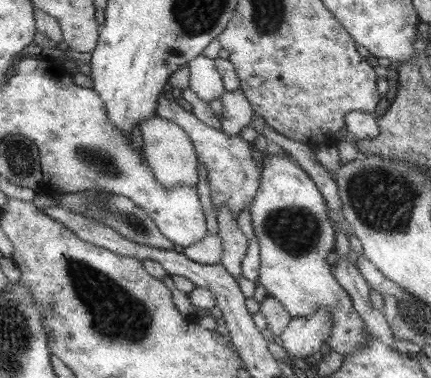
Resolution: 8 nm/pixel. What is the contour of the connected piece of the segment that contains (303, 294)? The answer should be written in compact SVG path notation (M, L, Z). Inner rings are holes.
M265 150L265 161L261 171L261 187L257 190L249 210L253 230L260 245L260 275L257 282L264 285L267 295L282 303L291 318L315 315L320 310L329 312L332 316L332 334L326 342L326 347L344 357L353 355L371 345L372 339L365 330L365 323L353 307L349 292L338 283L330 269L326 257L334 251L334 241L337 241L337 230L333 220L328 219L325 196L320 193L314 180L284 151L275 154Z

